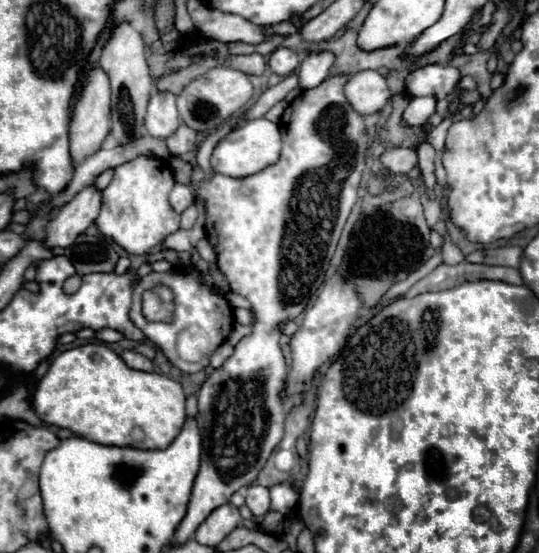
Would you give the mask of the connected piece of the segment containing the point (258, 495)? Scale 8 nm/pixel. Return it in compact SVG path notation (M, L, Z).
M252 484L246 488L246 506L254 516L264 516L270 510L270 492L264 486Z

